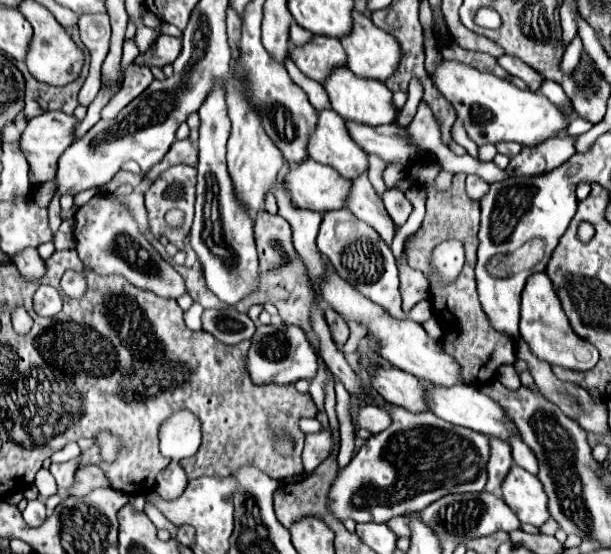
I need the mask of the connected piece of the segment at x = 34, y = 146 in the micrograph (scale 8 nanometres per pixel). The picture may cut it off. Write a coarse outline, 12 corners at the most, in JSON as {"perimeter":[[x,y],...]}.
{"perimeter":[[60,111],[28,121],[20,149],[32,183],[56,175],[56,149],[78,121]]}

